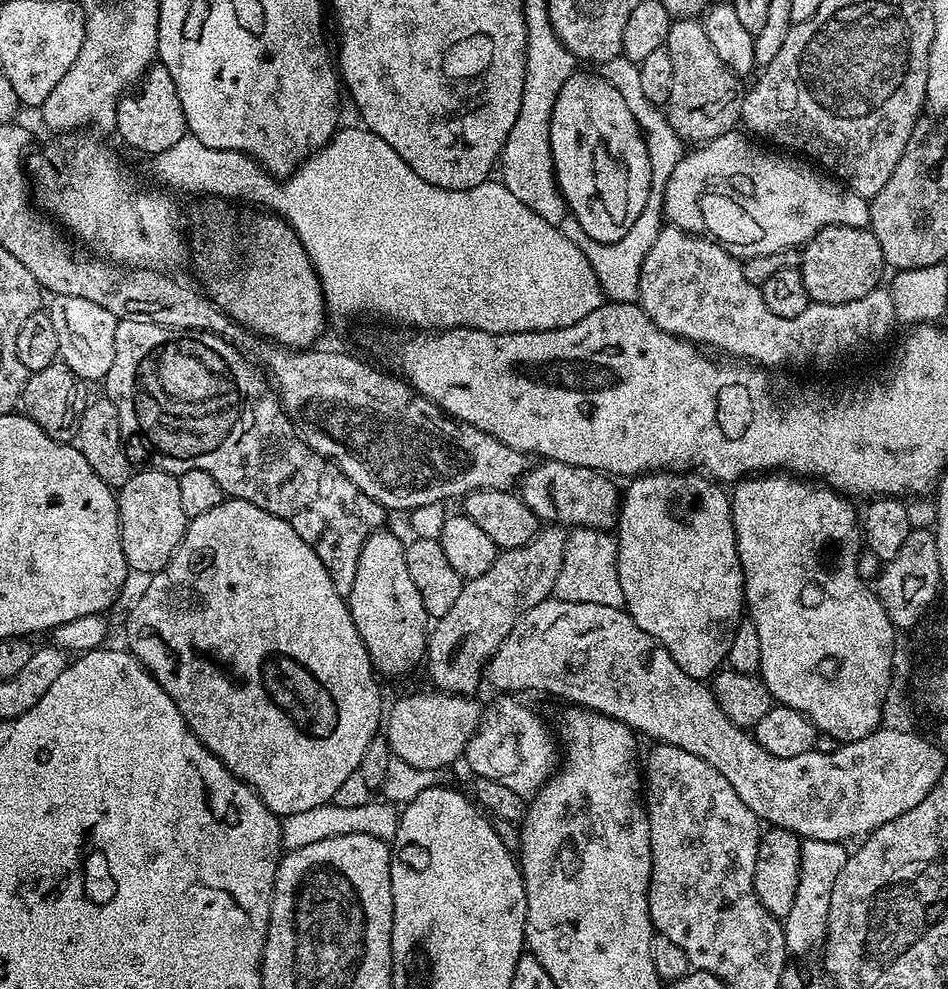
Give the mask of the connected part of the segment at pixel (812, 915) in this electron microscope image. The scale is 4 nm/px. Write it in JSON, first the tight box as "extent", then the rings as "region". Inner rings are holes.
{"extent":[783,840,850,957],"region":[[[804,840],[800,845],[800,877],[798,894],[794,894],[794,906],[790,914],[783,917],[784,946],[793,957],[802,956],[821,947],[828,931],[830,890],[834,890],[834,878],[842,874],[850,855],[843,843],[834,840]]]}

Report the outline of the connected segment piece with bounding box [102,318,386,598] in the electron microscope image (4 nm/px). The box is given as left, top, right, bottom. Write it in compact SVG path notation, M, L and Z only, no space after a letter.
M120 318L114 330L114 362L103 378L102 387L118 410L124 449L130 458L140 459L144 463L141 465L151 465L160 472L179 474L186 470L206 470L206 474L222 486L225 497L250 502L282 518L282 522L290 522L298 538L322 558L322 566L326 566L326 574L330 574L334 590L345 598L350 594L354 570L358 570L358 554L362 554L364 543L385 527L386 510L378 502L346 504L338 502L338 496L318 498L306 492L306 476L312 478L312 486L318 486L320 478L334 480L340 490L344 488L352 496L354 482L322 456L310 460L312 466L306 466L306 456L312 456L315 450L306 446L297 434L280 405L280 397L268 383L265 373L249 357L213 332L167 328L143 318Z

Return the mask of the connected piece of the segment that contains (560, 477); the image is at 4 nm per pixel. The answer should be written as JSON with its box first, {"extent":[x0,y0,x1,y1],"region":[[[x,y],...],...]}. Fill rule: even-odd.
{"extent":[518,460,622,529],"region":[[[544,460],[529,467],[518,481],[518,495],[541,521],[563,522],[577,528],[615,529],[620,514],[622,492],[613,477],[595,472],[592,468],[579,468],[562,462]]]}

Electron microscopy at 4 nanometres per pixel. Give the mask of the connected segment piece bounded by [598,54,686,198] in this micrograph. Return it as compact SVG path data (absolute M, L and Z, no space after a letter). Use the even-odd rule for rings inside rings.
M621 54L603 61L599 65L598 72L606 82L610 82L610 86L614 86L614 90L618 90L626 106L630 106L630 114L634 114L638 122L650 158L651 195L656 198L663 197L666 182L670 182L670 174L674 174L674 166L678 166L678 162L686 154L685 141L681 140L680 135L670 126L667 115L657 105L652 104L650 98L646 98L646 94L642 94L640 65L637 61Z

